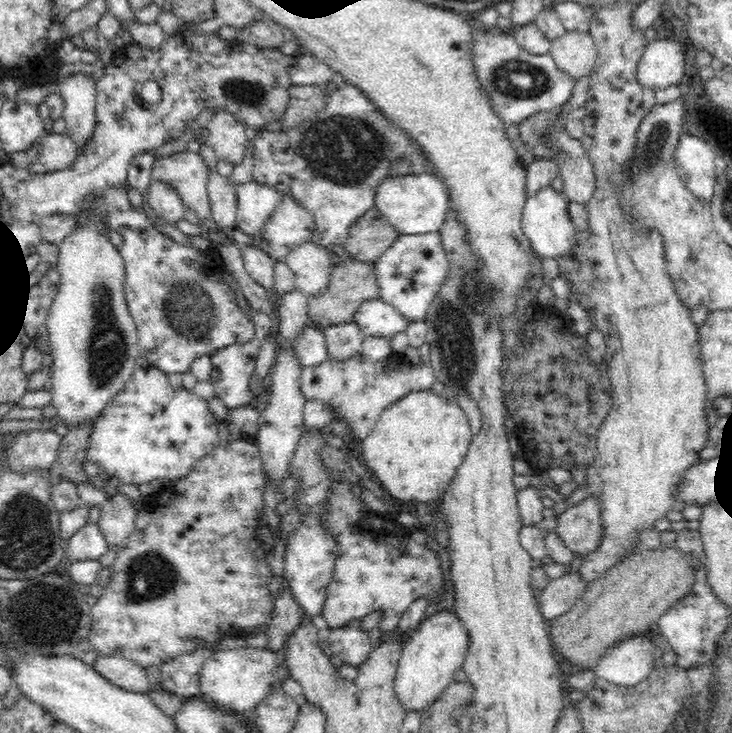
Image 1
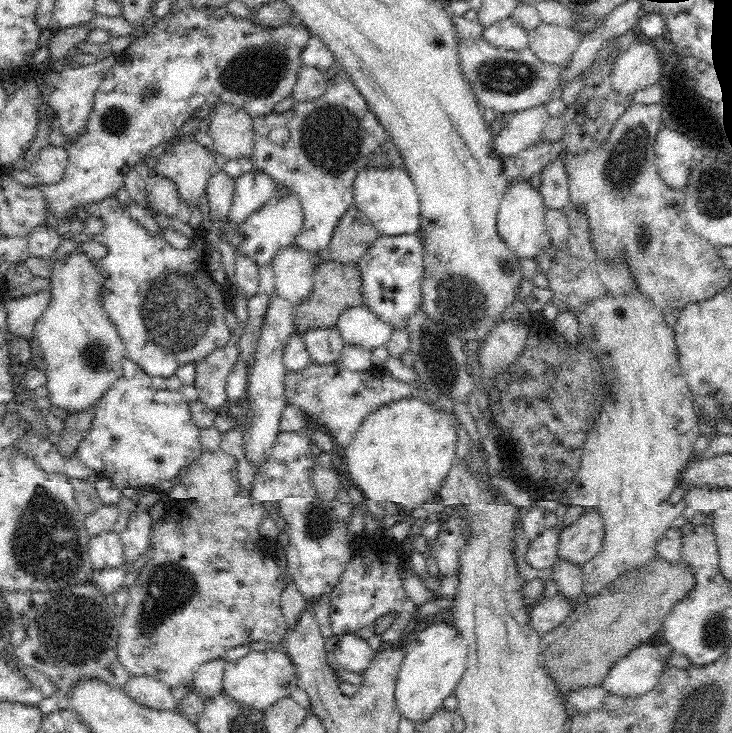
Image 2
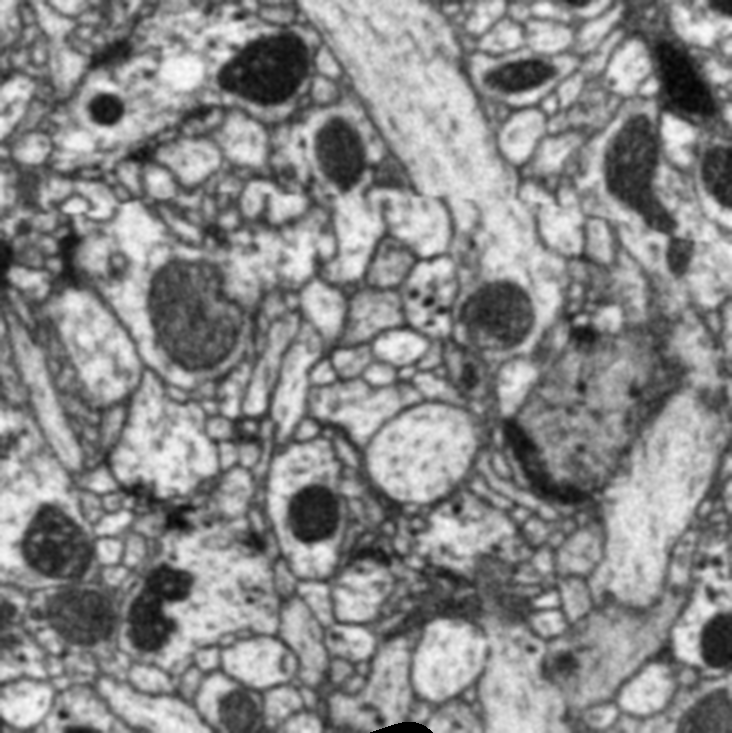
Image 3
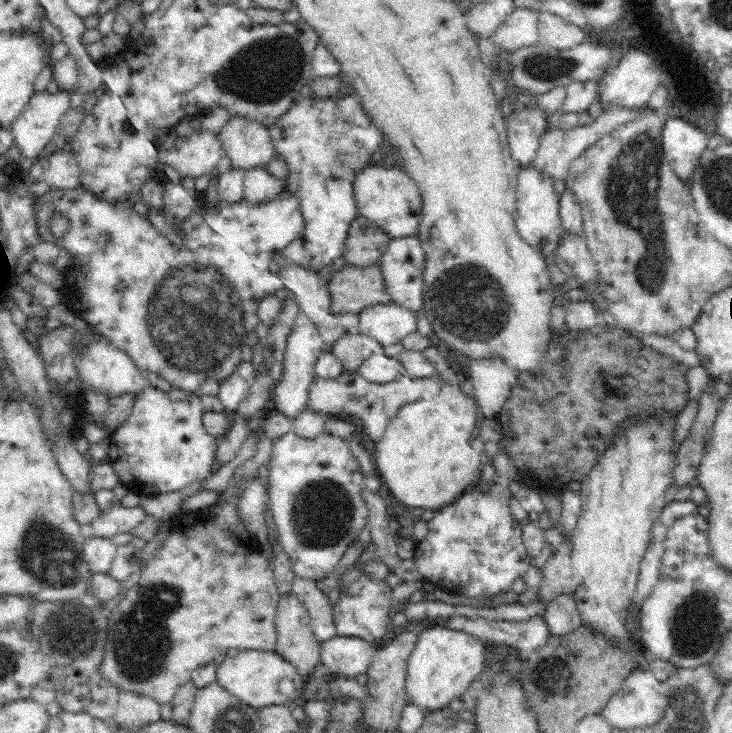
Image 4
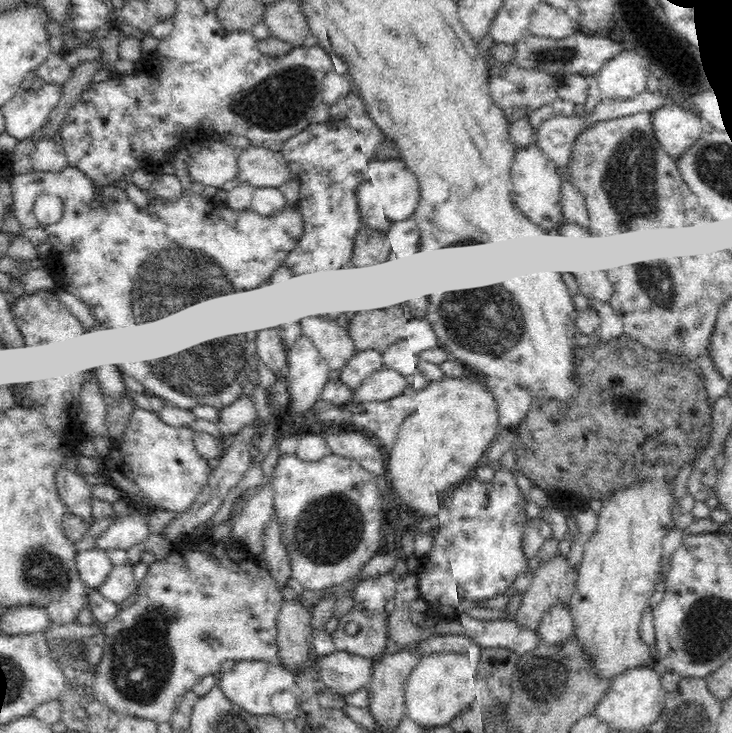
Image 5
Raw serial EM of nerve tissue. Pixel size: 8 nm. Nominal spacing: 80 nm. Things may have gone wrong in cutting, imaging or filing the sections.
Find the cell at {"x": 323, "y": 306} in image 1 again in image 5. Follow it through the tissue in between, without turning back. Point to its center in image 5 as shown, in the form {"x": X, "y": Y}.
{"x": 378, "y": 329}

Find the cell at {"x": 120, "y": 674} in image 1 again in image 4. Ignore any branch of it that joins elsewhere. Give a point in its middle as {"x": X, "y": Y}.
{"x": 133, "y": 711}

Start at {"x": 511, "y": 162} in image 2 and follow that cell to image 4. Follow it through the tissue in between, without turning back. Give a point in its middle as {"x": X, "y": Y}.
{"x": 557, "y": 149}

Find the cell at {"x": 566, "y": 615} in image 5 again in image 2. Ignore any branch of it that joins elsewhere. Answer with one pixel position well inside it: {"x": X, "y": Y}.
{"x": 567, "y": 577}

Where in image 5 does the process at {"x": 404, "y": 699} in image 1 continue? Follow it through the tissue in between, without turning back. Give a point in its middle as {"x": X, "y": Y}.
{"x": 441, "y": 685}

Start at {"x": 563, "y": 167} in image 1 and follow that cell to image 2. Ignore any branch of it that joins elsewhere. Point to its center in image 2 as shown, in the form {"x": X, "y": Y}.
{"x": 555, "y": 189}

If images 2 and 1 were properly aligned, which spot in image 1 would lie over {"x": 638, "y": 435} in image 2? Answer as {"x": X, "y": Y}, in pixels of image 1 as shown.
{"x": 655, "y": 438}

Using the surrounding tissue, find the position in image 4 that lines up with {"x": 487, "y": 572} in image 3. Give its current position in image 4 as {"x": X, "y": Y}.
{"x": 483, "y": 580}

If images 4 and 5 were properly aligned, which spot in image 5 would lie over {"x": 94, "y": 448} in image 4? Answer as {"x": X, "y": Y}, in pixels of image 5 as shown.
{"x": 85, "y": 461}

